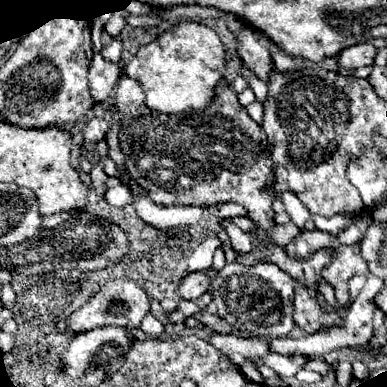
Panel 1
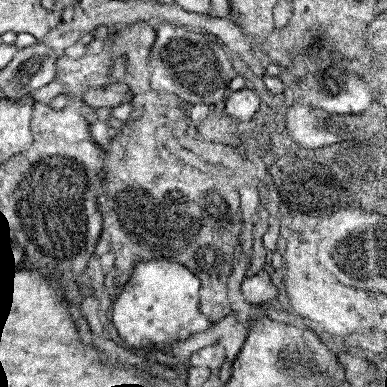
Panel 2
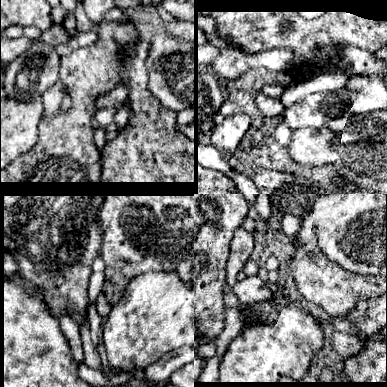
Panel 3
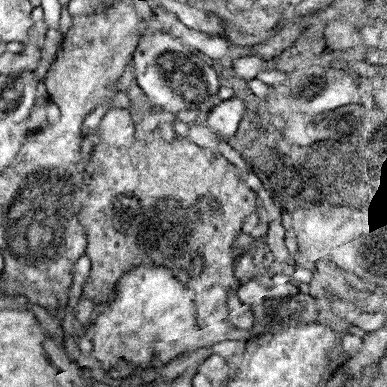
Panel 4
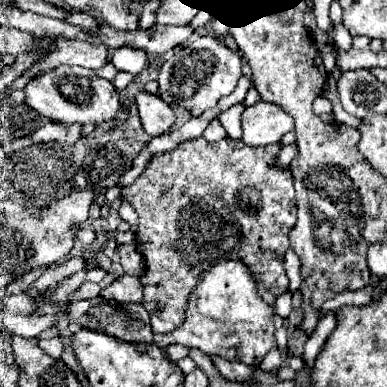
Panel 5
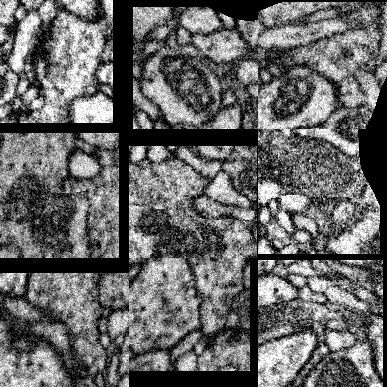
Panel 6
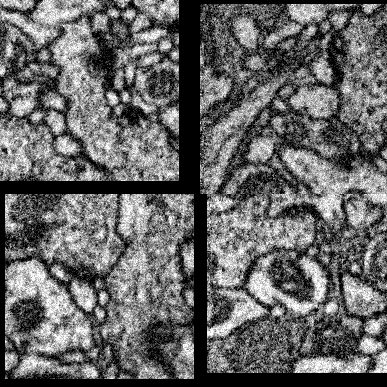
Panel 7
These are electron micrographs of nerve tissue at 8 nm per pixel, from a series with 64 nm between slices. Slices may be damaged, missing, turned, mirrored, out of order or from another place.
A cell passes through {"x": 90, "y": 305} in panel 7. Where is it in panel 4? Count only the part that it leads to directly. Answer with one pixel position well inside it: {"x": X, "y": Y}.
{"x": 84, "y": 308}

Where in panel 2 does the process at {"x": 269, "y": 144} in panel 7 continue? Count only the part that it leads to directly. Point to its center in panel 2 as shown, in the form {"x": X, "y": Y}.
{"x": 359, "y": 371}

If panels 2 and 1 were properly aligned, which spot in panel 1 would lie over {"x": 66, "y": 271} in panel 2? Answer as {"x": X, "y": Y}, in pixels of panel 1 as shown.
{"x": 287, "y": 69}

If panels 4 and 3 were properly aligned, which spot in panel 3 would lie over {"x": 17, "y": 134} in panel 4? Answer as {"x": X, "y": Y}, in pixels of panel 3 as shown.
{"x": 29, "y": 121}

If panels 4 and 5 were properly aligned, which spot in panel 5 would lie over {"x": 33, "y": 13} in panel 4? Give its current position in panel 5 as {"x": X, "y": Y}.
{"x": 339, "y": 7}

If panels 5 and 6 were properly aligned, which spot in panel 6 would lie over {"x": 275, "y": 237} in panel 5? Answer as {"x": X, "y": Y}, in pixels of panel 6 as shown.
{"x": 111, "y": 244}

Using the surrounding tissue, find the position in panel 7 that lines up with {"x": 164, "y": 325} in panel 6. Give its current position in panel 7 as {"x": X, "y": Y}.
{"x": 33, "y": 330}

